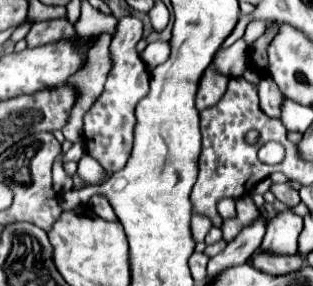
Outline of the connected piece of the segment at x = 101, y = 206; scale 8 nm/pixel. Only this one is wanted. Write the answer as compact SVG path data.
M101 194L93 196L93 198L89 200L89 206L91 206L99 216L103 216L103 218L107 218L107 220L115 220L115 218L117 218L115 212L113 212L113 208L111 208L111 204L109 204L109 200L105 200L105 196L101 196Z

